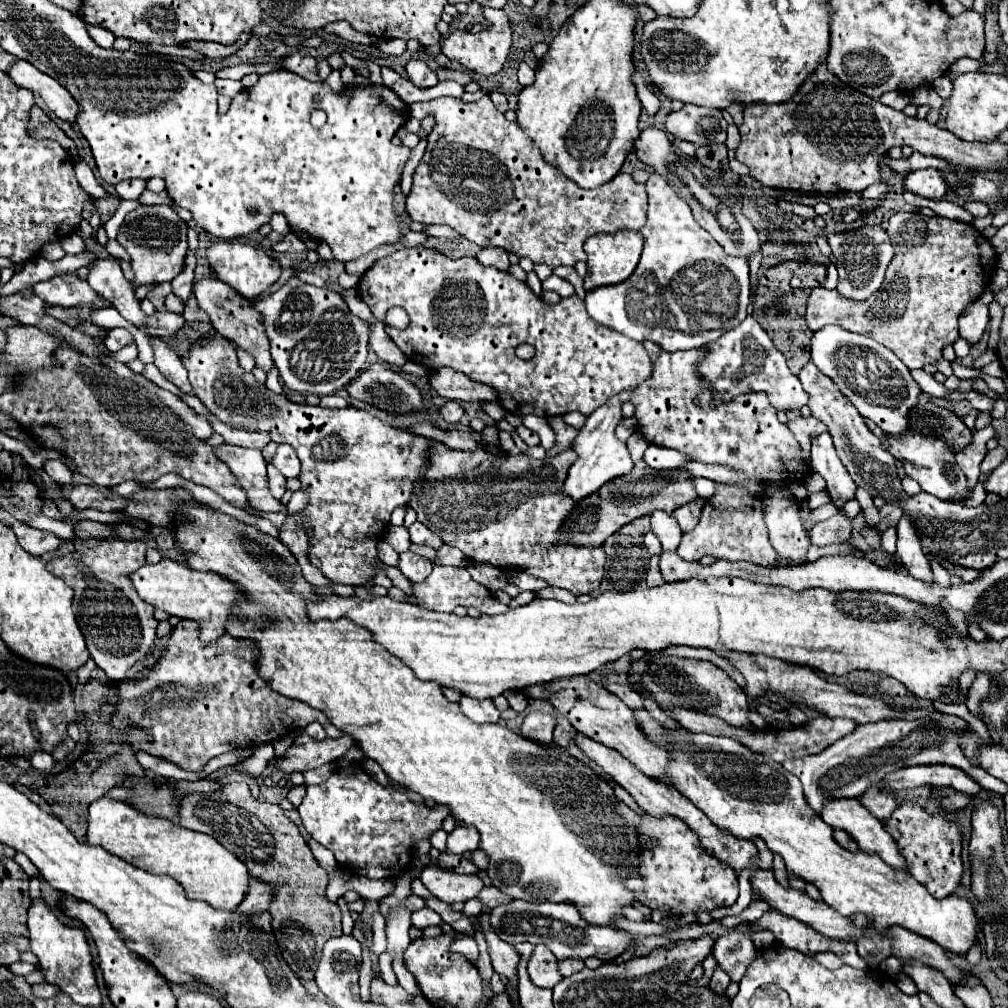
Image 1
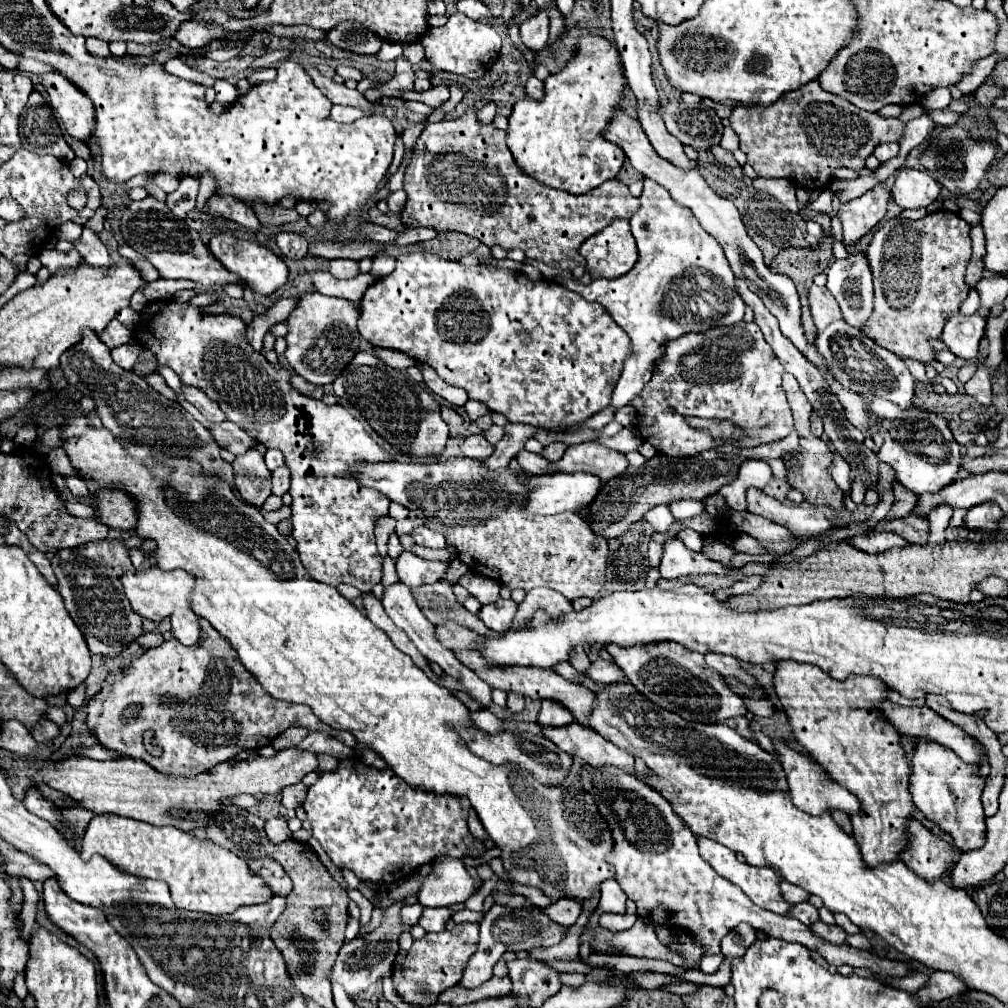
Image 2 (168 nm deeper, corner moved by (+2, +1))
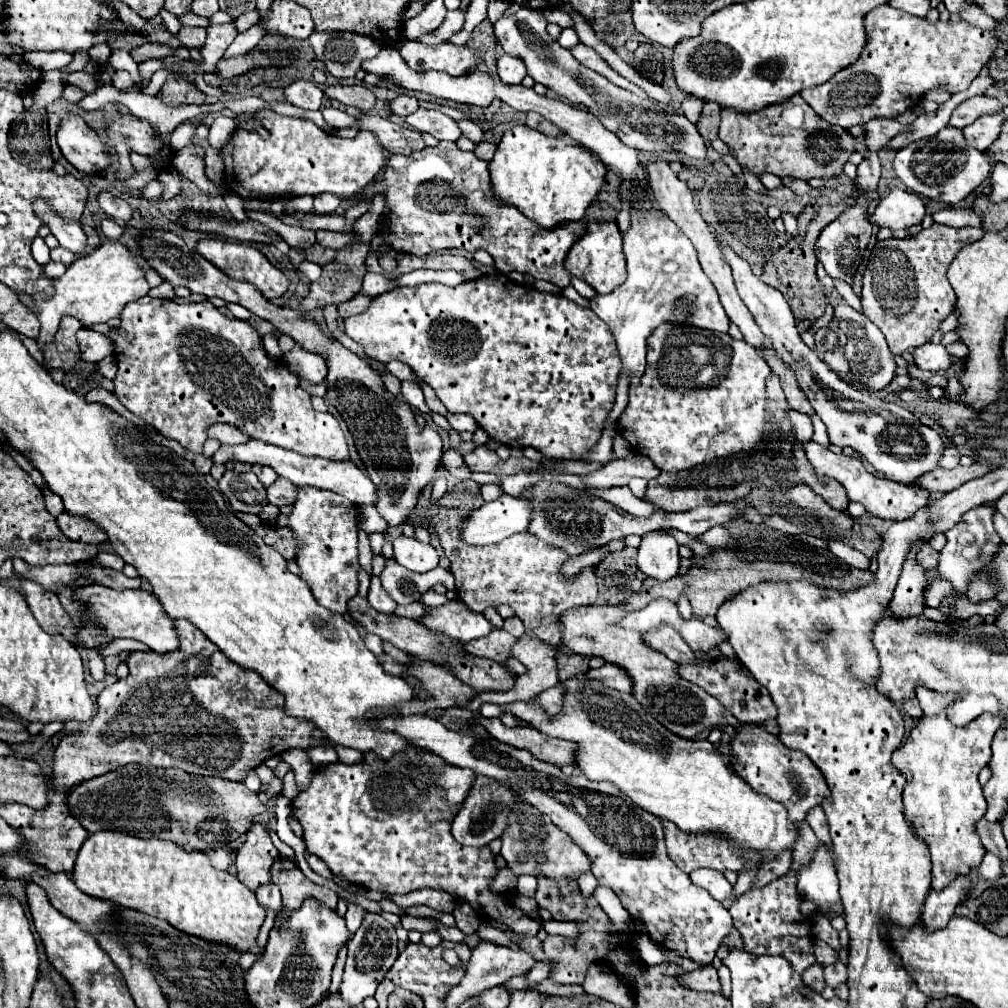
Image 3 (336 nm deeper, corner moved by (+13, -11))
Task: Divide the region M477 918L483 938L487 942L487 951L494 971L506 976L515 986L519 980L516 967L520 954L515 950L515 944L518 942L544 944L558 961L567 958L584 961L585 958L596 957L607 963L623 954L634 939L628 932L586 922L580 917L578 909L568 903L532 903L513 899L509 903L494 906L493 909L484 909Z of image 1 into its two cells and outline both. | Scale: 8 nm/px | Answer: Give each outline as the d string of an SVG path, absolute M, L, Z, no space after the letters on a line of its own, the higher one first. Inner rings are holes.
M513 899L509 903L491 909L490 923L501 940L505 940L507 944L515 945L525 941L534 945L544 944L558 961L567 958L584 961L585 958L596 957L607 963L623 954L634 939L628 932L586 922L580 917L578 909L568 903L532 903Z
M484 909L478 918L478 924L483 938L487 942L488 955L491 958L494 971L500 975L506 976L508 980L517 985L517 964L519 964L520 954L515 950L515 945L507 944L501 940L498 932L490 923L491 909Z

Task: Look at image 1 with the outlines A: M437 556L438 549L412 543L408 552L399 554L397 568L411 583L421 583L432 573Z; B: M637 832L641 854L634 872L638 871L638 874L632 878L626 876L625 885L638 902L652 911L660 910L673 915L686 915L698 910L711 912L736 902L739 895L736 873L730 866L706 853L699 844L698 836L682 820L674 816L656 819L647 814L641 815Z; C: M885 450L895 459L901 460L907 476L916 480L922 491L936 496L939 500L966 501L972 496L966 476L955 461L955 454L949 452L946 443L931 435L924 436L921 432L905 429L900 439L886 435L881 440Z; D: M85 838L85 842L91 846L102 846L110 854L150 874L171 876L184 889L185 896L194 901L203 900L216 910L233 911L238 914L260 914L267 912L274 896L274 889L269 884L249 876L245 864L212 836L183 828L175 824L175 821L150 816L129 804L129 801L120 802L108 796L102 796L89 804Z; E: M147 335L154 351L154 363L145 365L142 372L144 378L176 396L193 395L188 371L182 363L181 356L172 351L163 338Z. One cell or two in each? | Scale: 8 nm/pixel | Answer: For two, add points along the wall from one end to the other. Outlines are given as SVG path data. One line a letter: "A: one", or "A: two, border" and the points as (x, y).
A: two, border (410, 551), (426, 557), (433, 564)
B: one
C: one
D: two, border (250, 876), (246, 892), (233, 911)
E: two, border (154, 363), (153, 365), (184, 393)

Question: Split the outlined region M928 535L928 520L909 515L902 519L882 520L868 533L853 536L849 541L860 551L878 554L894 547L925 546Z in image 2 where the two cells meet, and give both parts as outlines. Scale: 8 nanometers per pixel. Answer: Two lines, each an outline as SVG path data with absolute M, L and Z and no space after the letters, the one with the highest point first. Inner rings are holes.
M909 515L902 519L882 520L868 533L873 534L881 531L898 534L909 541L911 545L925 546L928 541L929 522L927 519Z
M891 532L865 533L851 537L849 540L852 546L857 547L865 553L878 554L890 548L900 548L911 545L902 536Z

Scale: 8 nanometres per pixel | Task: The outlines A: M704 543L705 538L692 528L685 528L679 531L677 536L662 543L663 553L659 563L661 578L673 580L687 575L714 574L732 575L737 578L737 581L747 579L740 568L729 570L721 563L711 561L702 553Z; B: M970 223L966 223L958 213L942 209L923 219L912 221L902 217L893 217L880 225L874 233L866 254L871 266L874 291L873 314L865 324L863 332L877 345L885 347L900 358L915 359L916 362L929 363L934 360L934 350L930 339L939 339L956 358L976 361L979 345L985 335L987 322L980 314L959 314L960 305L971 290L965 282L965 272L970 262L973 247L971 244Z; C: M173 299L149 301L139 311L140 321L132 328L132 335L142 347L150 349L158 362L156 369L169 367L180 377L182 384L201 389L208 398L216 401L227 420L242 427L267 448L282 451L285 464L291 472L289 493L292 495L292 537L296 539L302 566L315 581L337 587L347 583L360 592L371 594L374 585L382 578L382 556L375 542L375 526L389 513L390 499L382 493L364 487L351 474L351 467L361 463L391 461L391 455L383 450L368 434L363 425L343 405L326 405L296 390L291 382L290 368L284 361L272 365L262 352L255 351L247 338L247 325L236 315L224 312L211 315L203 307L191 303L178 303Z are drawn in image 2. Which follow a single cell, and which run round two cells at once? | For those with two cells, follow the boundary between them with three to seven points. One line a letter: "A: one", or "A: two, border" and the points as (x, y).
A: two, border (677, 535), (689, 548), (696, 552), (701, 552)
B: two, border (959, 314), (954, 315), (941, 328), (939, 338)
C: one

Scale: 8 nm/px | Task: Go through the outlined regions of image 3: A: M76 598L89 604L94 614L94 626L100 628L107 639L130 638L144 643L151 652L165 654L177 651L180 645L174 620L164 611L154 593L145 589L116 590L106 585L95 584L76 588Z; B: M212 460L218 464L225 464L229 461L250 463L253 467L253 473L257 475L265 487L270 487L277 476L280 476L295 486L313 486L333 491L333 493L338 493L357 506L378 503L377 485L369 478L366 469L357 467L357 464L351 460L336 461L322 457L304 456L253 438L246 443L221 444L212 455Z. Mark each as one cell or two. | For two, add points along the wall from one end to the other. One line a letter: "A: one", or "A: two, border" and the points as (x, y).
A: one
B: two, border (252, 465), (255, 463), (265, 464), (270, 466), (277, 475)

